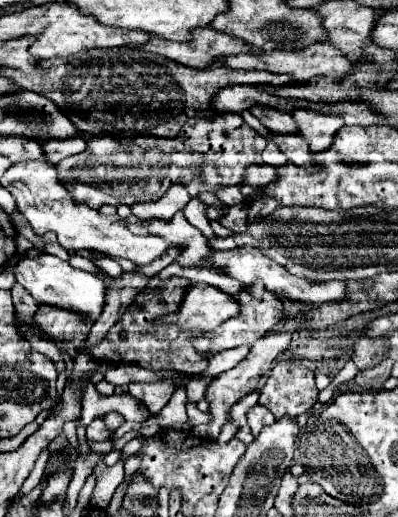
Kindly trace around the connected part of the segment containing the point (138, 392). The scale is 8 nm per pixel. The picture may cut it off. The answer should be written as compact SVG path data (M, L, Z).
M170 379L158 381L158 383L130 383L128 393L136 399L142 399L150 413L158 413L174 393L174 383Z

